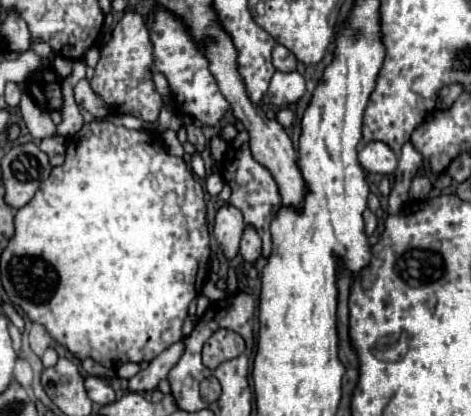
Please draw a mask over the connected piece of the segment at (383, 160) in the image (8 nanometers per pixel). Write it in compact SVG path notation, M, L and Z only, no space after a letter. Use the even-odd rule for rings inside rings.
M370 142L358 152L358 162L364 172L392 174L398 166L396 154L384 142Z

